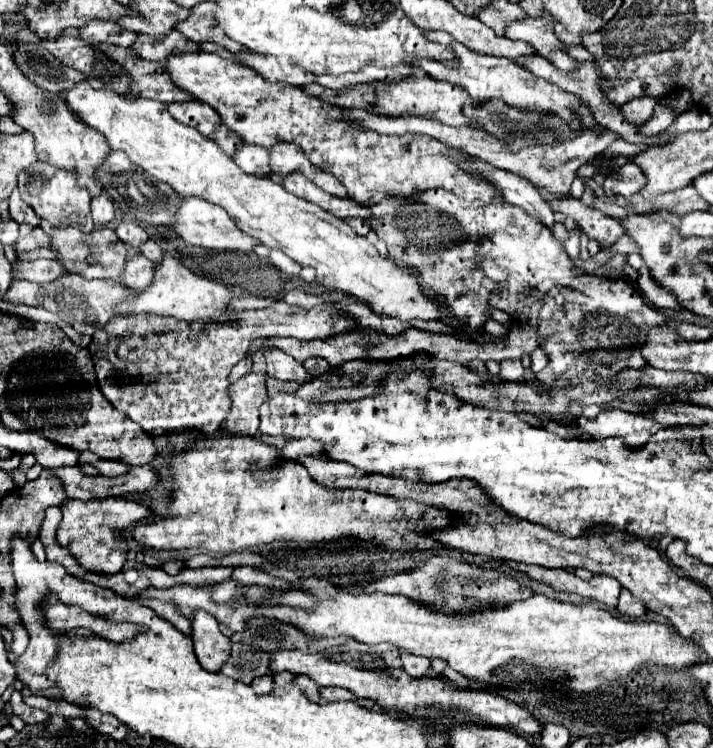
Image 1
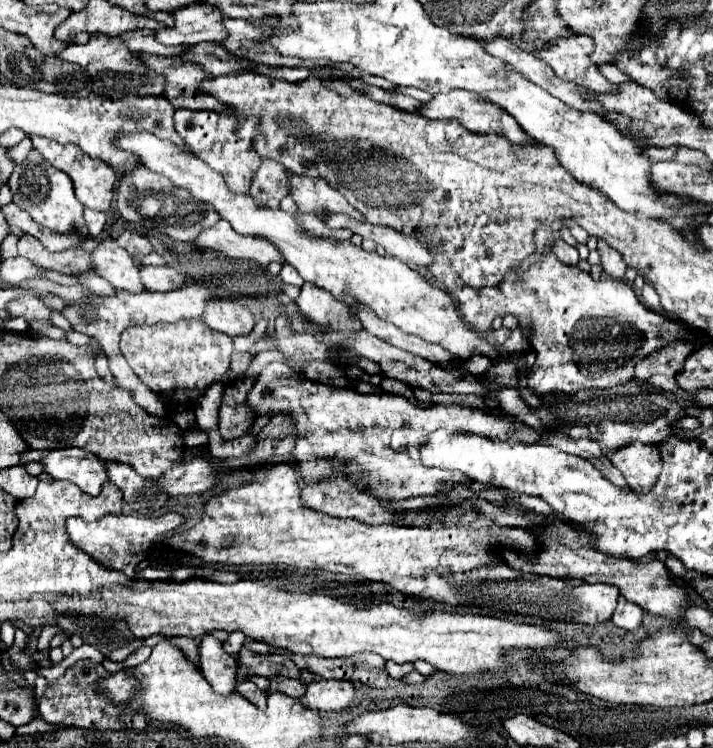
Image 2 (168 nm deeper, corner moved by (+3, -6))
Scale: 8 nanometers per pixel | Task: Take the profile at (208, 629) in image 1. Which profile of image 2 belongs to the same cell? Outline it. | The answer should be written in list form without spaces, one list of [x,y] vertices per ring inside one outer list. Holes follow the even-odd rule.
[[[205,634],[199,646],[199,668],[205,680],[219,694],[233,694],[237,690],[237,660],[227,654],[219,640]]]

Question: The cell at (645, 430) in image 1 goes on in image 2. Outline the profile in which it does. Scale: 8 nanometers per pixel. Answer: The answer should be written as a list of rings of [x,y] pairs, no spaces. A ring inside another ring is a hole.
[[[633,444],[623,452],[617,452],[609,458],[617,466],[627,484],[637,490],[649,490],[655,486],[655,480],[661,474],[661,454],[657,448],[647,448],[643,444]]]

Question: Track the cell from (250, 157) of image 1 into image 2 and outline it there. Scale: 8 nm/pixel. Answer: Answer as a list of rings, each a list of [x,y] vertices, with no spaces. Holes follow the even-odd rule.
[[[263,160],[251,184],[251,196],[265,202],[273,198],[281,200],[289,194],[289,188],[289,170],[275,160]]]

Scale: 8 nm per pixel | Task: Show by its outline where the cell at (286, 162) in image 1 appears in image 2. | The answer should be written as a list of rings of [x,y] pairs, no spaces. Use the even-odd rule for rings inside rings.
[[[290,173],[289,183],[291,184],[291,198],[295,200],[301,213],[333,212],[347,214],[359,222],[365,222],[365,218],[345,200],[345,196],[341,196],[341,192],[329,188],[329,184],[325,184],[325,180],[313,180],[313,178]]]

